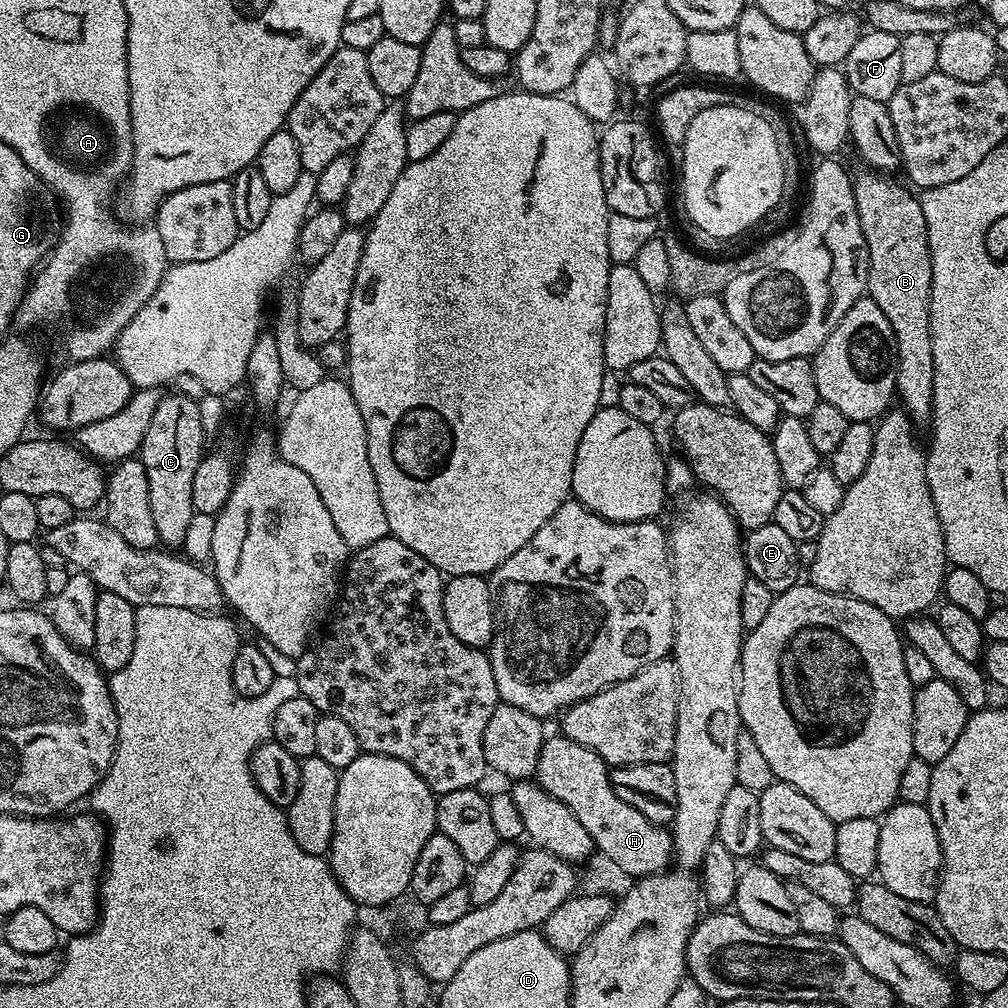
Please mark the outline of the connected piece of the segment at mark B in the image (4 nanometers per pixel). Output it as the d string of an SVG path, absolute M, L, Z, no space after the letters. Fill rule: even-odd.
M863 170L852 176L852 189L854 190L854 202L858 206L858 222L862 222L862 234L866 238L868 247L868 291L867 295L886 314L886 319L890 321L890 330L894 330L896 339L896 396L901 400L903 411L907 412L913 425L927 425L932 418L932 399L934 398L934 346L932 345L932 335L930 334L930 294L932 293L932 255L928 245L928 231L926 230L926 214L922 214L922 206L915 195L911 196L907 192L909 189L903 183L892 180L891 175L881 174L875 170Z

